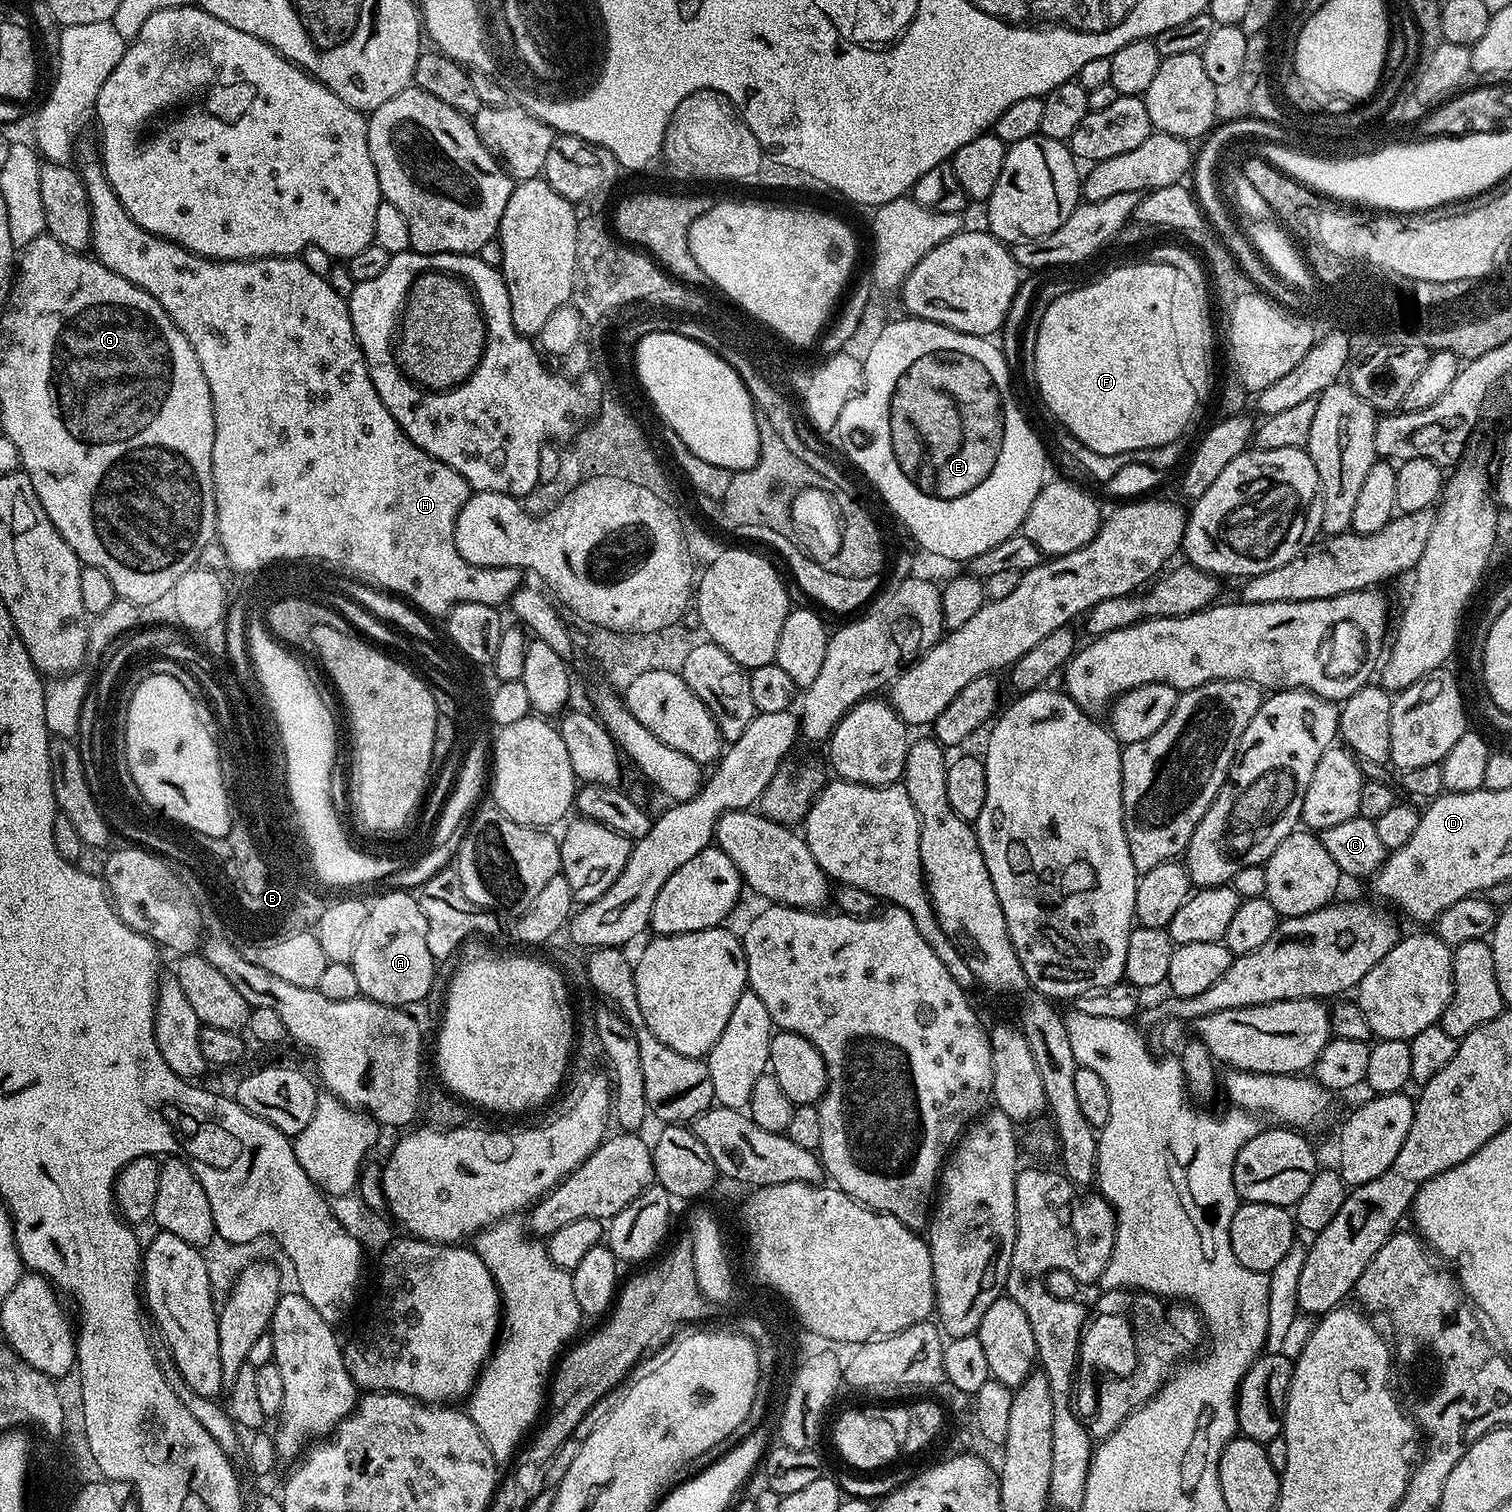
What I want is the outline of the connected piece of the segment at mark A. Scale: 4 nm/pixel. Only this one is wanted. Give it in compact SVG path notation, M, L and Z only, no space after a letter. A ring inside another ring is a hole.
M388 890L385 893L385 896L380 896L368 904L366 922L362 922L362 930L358 930L358 942L354 946L351 966L358 977L360 995L374 1002L393 1006L416 1006L419 1005L416 1004L419 1000L429 999L438 968L437 961L433 960L430 954L430 946L426 946L426 918L411 891Z

